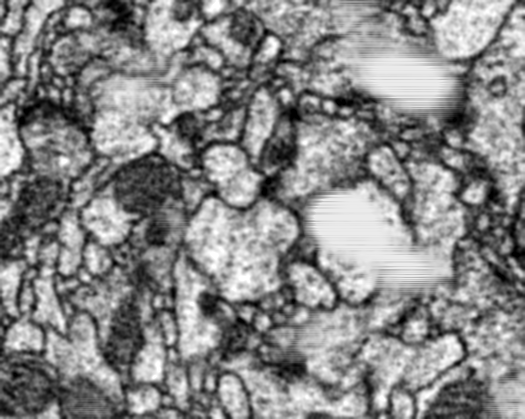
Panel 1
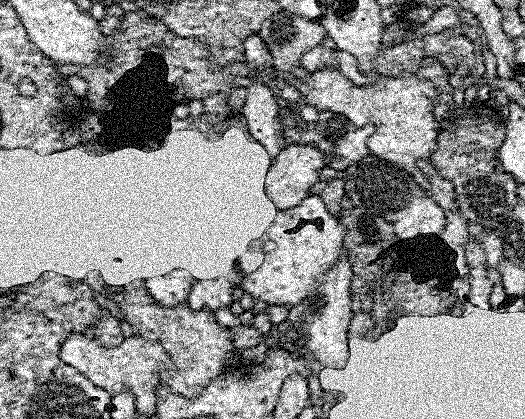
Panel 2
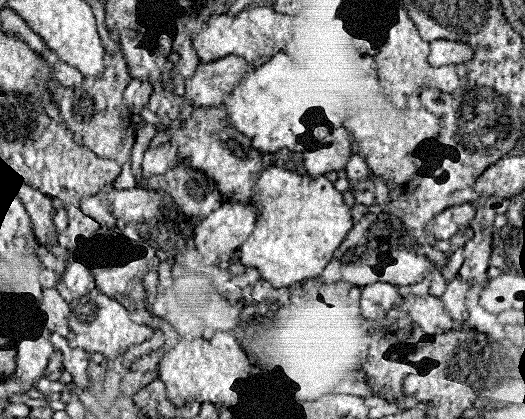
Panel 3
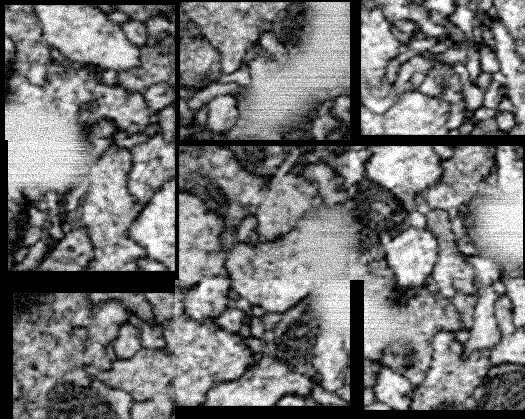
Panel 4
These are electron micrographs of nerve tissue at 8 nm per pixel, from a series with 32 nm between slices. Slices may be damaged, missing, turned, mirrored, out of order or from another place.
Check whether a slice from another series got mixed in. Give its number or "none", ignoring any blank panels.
none

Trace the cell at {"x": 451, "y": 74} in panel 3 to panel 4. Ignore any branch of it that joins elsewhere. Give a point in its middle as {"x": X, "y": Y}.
{"x": 156, "y": 376}

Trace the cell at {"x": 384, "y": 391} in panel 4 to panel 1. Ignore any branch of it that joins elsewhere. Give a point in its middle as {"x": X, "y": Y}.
{"x": 148, "y": 367}

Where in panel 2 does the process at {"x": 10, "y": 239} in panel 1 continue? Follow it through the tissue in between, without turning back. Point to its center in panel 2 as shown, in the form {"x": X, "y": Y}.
{"x": 520, "y": 232}

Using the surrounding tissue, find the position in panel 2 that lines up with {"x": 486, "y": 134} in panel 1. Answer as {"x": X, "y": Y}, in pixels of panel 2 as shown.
{"x": 38, "y": 134}

